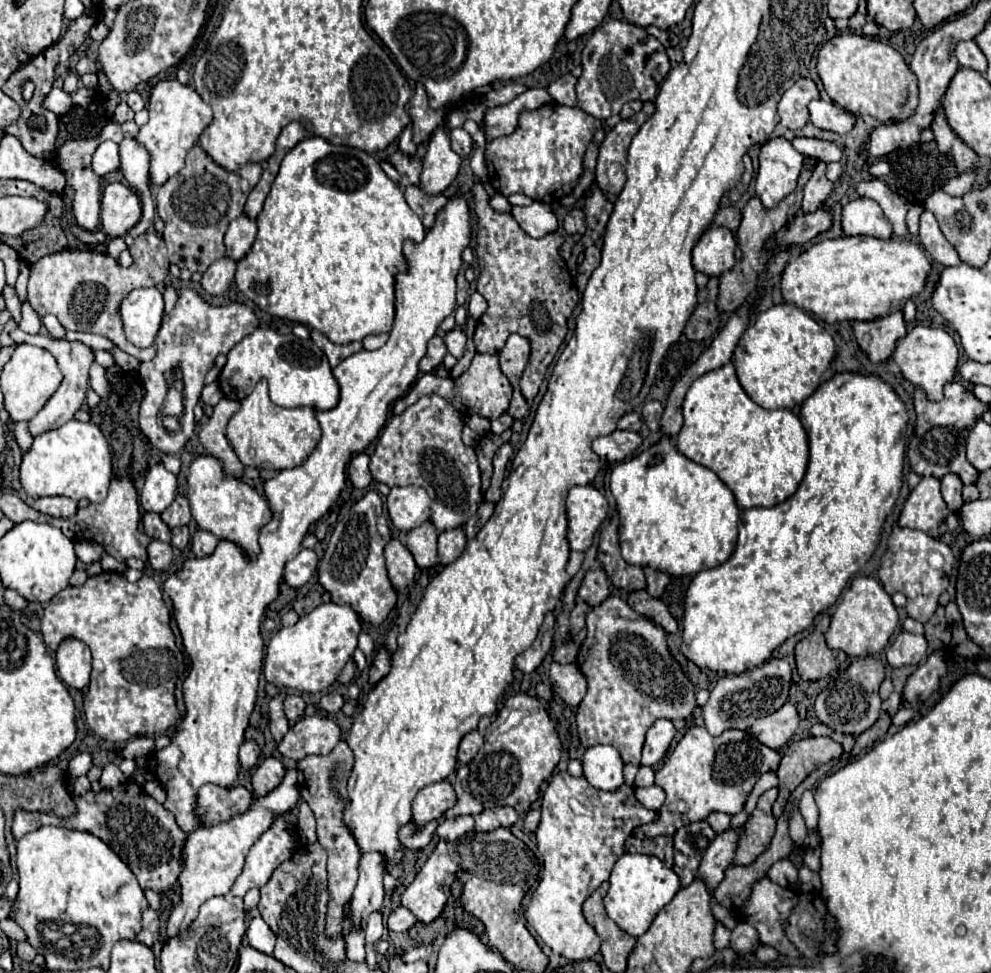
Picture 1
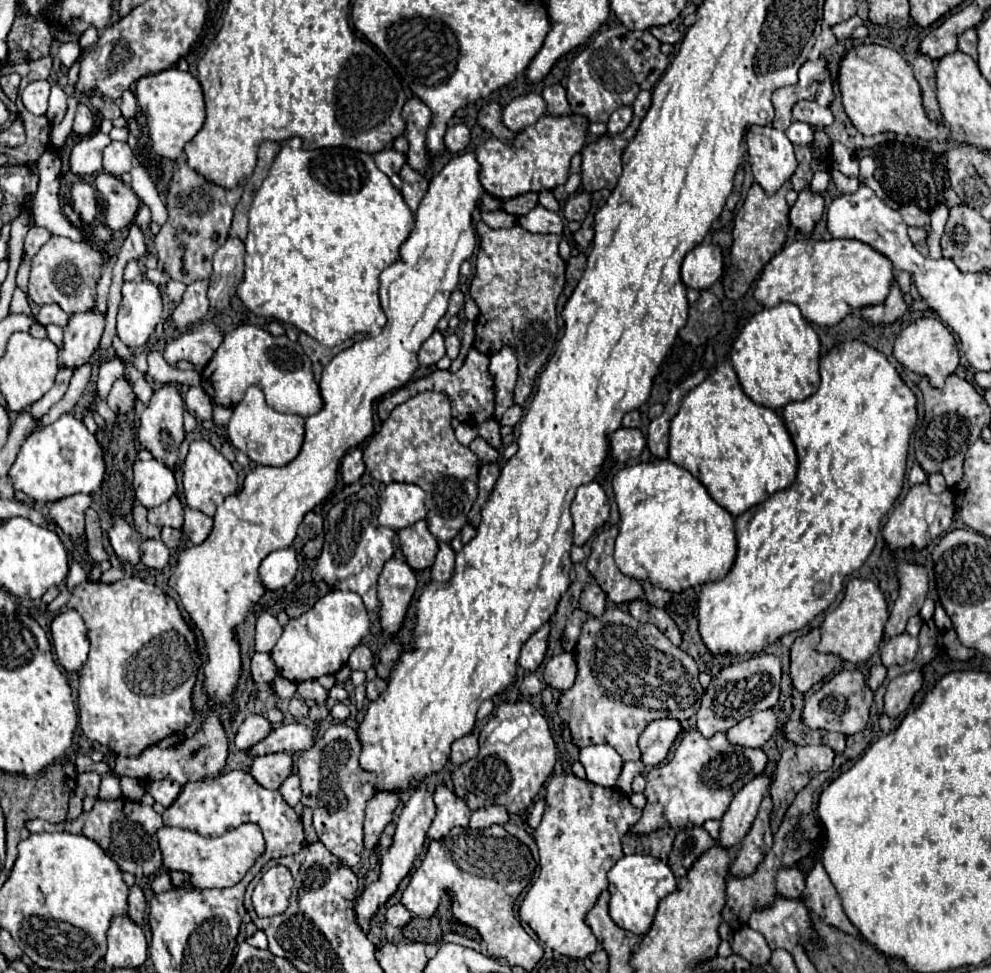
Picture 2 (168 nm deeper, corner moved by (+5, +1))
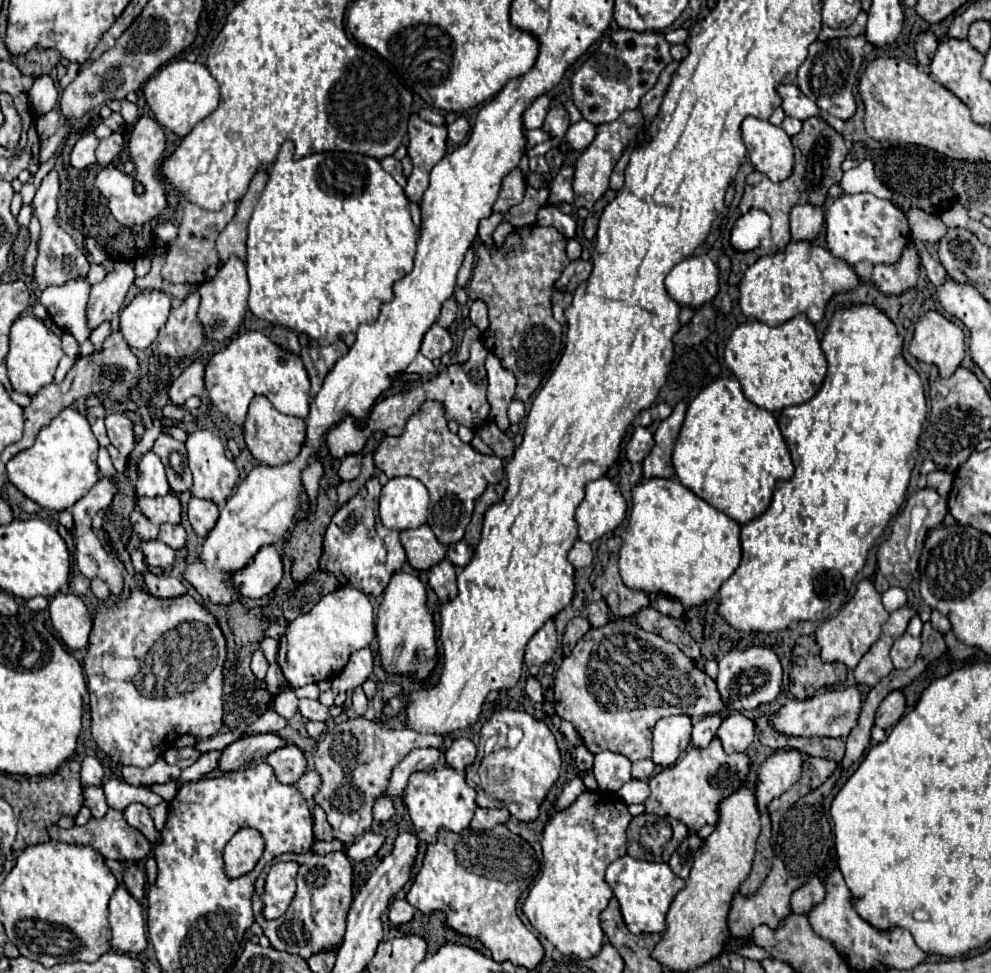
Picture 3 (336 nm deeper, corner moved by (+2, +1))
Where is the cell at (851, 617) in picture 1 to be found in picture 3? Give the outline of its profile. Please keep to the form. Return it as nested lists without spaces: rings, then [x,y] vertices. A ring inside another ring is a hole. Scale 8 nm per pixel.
[[[867,579],[861,581],[853,599],[845,603],[835,617],[829,617],[815,629],[815,641],[821,647],[821,659],[829,663],[841,661],[849,669],[855,669],[861,657],[869,651],[869,647],[881,637],[881,627],[885,625],[887,619],[889,619],[889,613],[885,611],[881,603],[881,595],[875,591],[873,583]]]

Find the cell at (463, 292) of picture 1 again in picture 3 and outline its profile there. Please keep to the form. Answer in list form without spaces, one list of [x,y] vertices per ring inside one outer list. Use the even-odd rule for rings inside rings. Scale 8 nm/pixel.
[[[451,297],[451,299],[447,299],[445,303],[443,303],[443,309],[441,309],[441,315],[439,315],[439,325],[441,327],[449,327],[453,321],[455,321],[455,315],[457,315],[457,303],[455,303],[455,299]]]

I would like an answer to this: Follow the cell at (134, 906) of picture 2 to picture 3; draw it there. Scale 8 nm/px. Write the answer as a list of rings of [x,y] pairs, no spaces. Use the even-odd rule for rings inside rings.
[[[131,863],[131,865],[125,867],[123,883],[127,885],[129,893],[131,893],[137,901],[143,901],[143,897],[145,897],[145,873],[141,871],[141,867],[139,867],[137,863]]]

